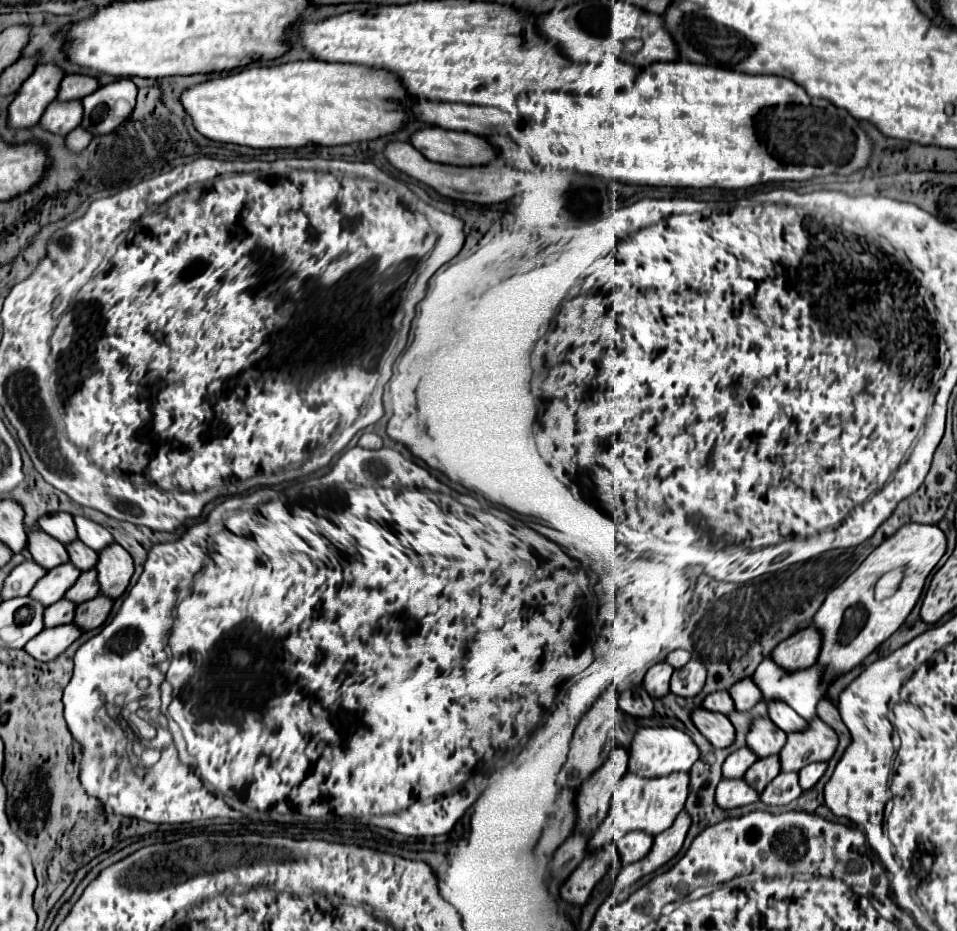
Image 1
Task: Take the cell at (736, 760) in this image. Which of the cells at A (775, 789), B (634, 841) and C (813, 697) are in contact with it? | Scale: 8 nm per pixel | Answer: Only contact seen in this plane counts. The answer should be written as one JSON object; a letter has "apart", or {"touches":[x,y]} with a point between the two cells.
{"A":"apart","B":"apart","C":"apart"}

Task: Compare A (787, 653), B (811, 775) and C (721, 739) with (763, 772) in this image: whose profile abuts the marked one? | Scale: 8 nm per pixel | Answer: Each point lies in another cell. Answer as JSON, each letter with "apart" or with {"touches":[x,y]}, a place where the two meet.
{"A":"apart","B":"apart","C":"apart"}

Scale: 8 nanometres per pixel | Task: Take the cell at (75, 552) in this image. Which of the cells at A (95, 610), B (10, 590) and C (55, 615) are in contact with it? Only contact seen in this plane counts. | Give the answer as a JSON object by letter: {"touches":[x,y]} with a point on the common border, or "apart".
{"A":"apart","B":"apart","C":"apart"}

